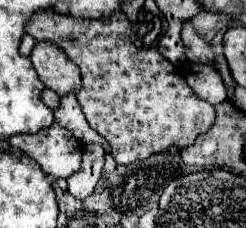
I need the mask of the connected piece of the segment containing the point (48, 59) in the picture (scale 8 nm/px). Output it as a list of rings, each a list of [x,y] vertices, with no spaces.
[[[37,42],[29,58],[39,74],[39,80],[57,96],[79,92],[81,72],[59,46],[51,42]]]

